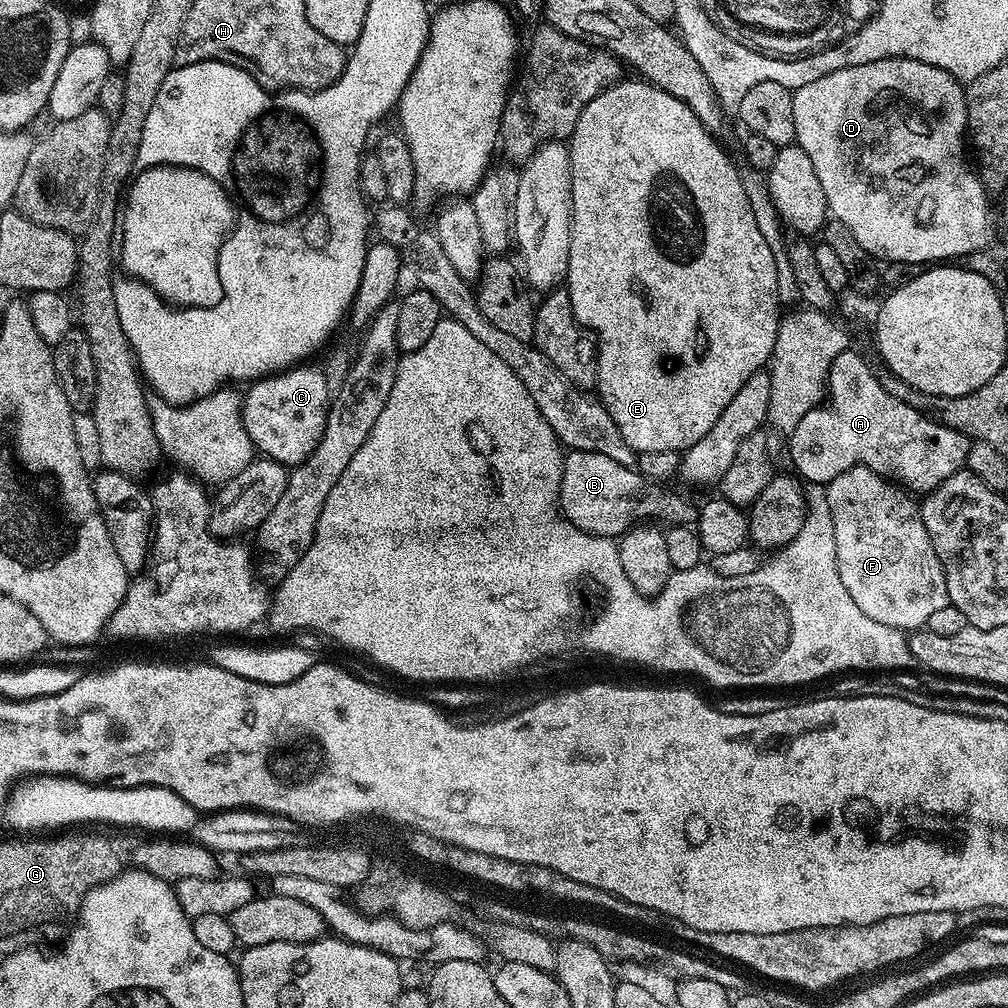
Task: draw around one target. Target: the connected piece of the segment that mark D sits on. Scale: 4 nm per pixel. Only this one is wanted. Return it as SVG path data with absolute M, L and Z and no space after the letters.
M891 56L878 62L870 62L868 65L847 66L846 69L835 70L834 73L825 74L822 78L793 91L795 143L799 144L802 150L806 150L806 154L810 154L810 162L814 162L814 174L818 174L818 182L822 182L822 194L826 194L829 213L846 226L850 226L862 250L866 250L874 258L885 256L886 259L897 260L900 264L927 265L929 262L952 262L971 252L982 250L993 239L994 208L993 205L992 208L988 205L989 189L981 173L972 172L967 158L964 157L968 130L964 89L965 85L961 81L946 74L946 70L938 66L911 60L908 56Z

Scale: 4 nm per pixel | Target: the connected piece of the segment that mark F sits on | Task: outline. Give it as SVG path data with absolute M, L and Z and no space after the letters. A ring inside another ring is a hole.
M864 465L843 471L826 486L825 496L834 519L835 556L839 578L859 610L874 622L903 632L923 629L935 610L948 604L945 572L922 522L919 503L903 487Z

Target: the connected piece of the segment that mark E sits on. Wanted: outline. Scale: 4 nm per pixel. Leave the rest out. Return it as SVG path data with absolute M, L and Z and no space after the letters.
M621 79L620 83L611 84L602 94L595 96L582 110L571 137L567 141L570 162L572 163L572 229L570 230L570 262L566 277L566 291L570 298L570 306L574 310L574 318L583 328L591 330L595 335L598 345L596 354L598 399L610 414L610 418L614 418L614 426L618 426L618 430L622 430L622 438L626 438L626 442L638 454L646 450L674 450L683 454L687 452L690 446L694 446L694 442L698 442L698 438L706 438L706 434L710 434L710 426L714 426L714 422L718 422L722 410L726 410L726 406L730 406L730 398L734 398L734 394L738 394L738 390L742 390L746 378L750 378L750 374L761 371L771 361L778 326L782 319L782 311L780 312L780 272L776 269L776 256L772 253L772 244L764 237L764 232L760 229L759 222L756 221L756 212L752 209L751 202L748 201L744 180L740 177L739 170L732 165L731 158L724 153L723 146L716 141L719 139L713 133L708 132L706 126L702 126L702 122L698 122L694 110L690 110L690 106L686 106L686 102L666 94L660 88L655 88L653 84L649 84L643 79L635 79Z

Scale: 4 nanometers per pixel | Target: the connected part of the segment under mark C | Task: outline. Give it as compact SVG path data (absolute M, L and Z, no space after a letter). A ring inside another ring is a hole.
M304 362L299 366L285 368L283 372L274 372L271 376L261 376L249 387L252 389L248 393L243 393L240 405L242 422L246 426L246 434L250 434L250 442L261 457L285 466L295 466L310 458L310 454L318 446L326 430L330 393L323 371L319 367L311 368L310 365L311 363Z

